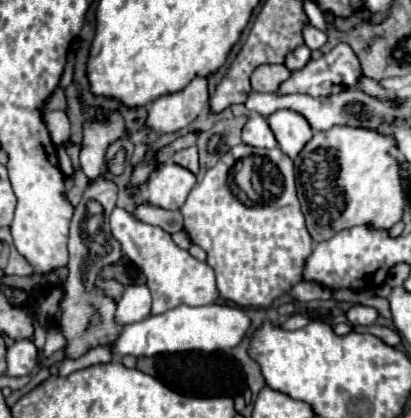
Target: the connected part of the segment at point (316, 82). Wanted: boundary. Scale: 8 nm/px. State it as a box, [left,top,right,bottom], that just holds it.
[277,44,361,98]

